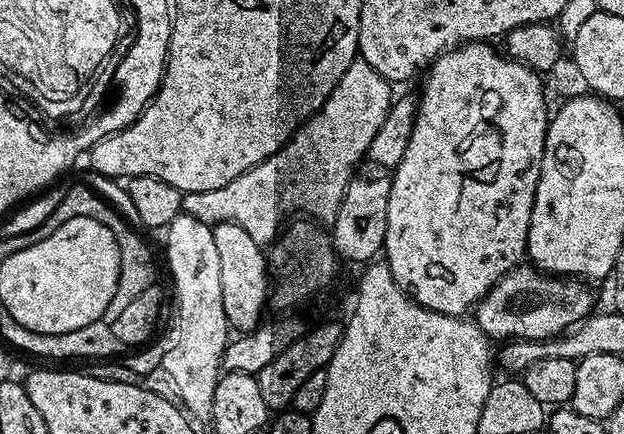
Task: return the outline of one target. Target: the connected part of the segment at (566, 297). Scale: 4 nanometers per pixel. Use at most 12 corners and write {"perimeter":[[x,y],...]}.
{"perimeter":[[515,266],[474,307],[496,340],[547,342],[593,313],[572,276]]}

